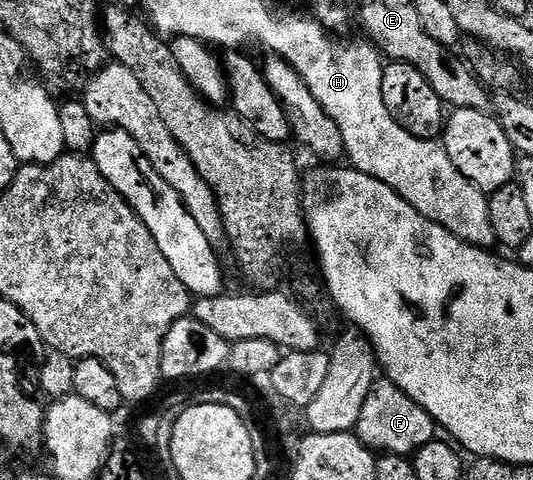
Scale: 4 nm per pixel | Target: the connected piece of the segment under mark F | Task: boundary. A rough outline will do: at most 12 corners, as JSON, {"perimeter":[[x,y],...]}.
{"perimeter":[[380,376],[354,433],[373,452],[411,456],[438,427]]}

